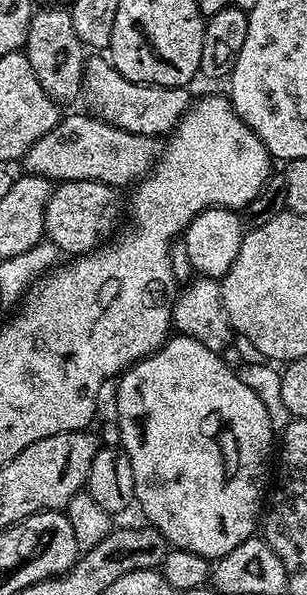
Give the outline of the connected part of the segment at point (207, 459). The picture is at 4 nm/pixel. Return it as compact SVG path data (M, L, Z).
M179 334L178 336L168 337L167 341L164 342L163 347L155 351L147 358L142 358L139 362L136 362L133 366L128 366L122 374L118 375L117 383L119 382L119 387L115 390L115 414L119 419L117 419L117 425L119 431L121 432L121 449L126 452L129 456L129 464L133 464L133 484L135 485L135 502L137 506L143 509L143 514L148 518L146 520L152 527L155 527L167 538L168 543L176 550L184 550L190 554L196 554L198 558L205 558L208 560L218 560L226 556L229 552L233 552L233 548L237 548L237 544L241 544L245 540L249 540L256 533L257 527L261 522L261 515L265 510L265 494L263 498L263 489L267 486L267 465L272 465L273 462L273 450L271 454L271 445L276 445L277 433L270 426L269 415L265 410L264 404L261 404L260 397L257 396L255 392L248 385L242 381L238 373L232 367L225 364L222 353L217 351L210 351L209 348L205 348L204 344L199 343L195 339L191 339L190 336L185 334Z

